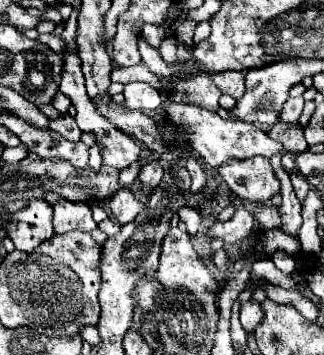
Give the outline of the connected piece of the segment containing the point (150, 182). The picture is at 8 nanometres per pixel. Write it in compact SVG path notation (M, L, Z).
M148 161L140 167L140 175L138 181L142 183L142 187L146 187L146 191L154 189L162 179L162 167L156 161Z

